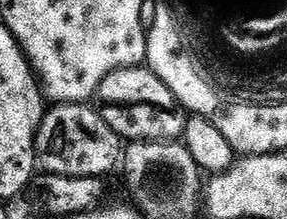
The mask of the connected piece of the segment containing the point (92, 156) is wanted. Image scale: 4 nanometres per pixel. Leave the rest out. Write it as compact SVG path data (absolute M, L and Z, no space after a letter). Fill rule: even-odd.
M56 103L43 116L35 137L40 167L49 174L106 177L122 161L125 152L123 139L106 124L98 109L86 103Z

